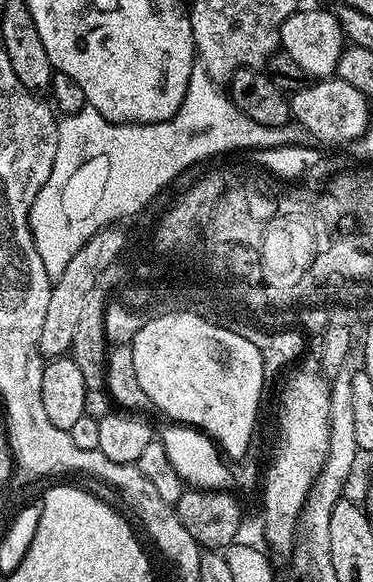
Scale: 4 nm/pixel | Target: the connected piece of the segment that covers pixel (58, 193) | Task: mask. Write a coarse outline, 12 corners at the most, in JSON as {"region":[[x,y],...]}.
{"region":[[194,65],[166,122],[64,115],[29,231],[48,274],[188,166],[296,143]]}

